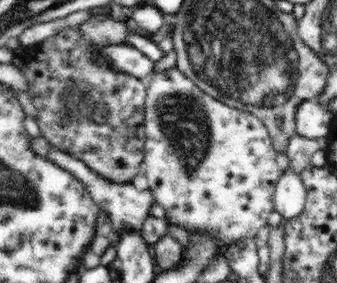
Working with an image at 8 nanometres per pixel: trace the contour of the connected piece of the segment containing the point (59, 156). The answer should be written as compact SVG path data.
M33 137L31 139L31 147L36 151L36 154L46 156L53 163L57 164L59 168L68 170L73 173L74 176L82 182L82 184L88 189L90 196L93 197L93 201L99 205L99 208L108 215L110 226L110 232L107 234L110 245L106 248L106 251L98 257L98 261L101 265L111 267L111 263L116 259L116 248L114 244L120 235L122 230L135 230L141 232L143 223L150 217L151 206L155 206L155 197L150 190L137 190L131 183L111 183L107 179L99 176L95 171L87 167L81 160L74 158L73 155L69 155L65 150L57 150L51 143L45 139L45 137Z

